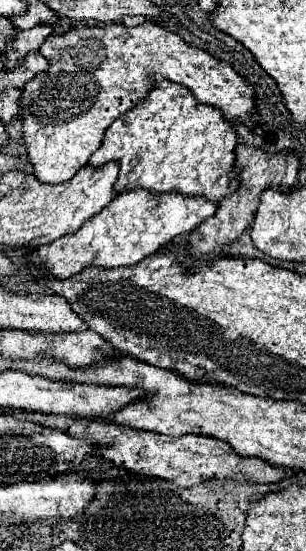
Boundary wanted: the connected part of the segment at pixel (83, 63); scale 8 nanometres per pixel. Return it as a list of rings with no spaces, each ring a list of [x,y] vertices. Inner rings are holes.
[[[146,21],[138,27],[74,27],[64,35],[50,35],[40,47],[50,69],[36,75],[22,89],[22,123],[28,157],[44,183],[72,179],[100,147],[108,125],[136,107],[154,89],[154,75],[186,85],[198,103],[218,107],[226,121],[258,123],[252,85],[232,65],[188,45],[176,33]]]

